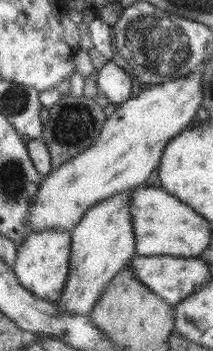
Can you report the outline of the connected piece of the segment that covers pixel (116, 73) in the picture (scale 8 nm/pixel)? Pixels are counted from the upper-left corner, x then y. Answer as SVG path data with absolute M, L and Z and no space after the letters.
M109 60L99 70L97 86L100 94L106 96L116 106L132 97L131 80L132 77L123 68Z

